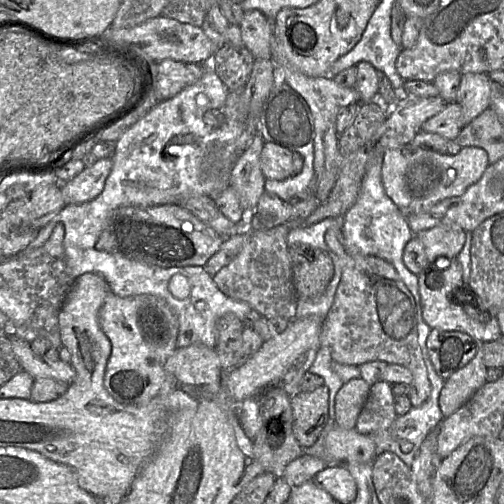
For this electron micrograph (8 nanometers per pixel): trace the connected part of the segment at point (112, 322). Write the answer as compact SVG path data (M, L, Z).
M110 291L101 307L100 325L111 342L104 384L114 400L122 405L143 406L160 391L164 365L177 349L179 322L167 303L155 296L120 297Z

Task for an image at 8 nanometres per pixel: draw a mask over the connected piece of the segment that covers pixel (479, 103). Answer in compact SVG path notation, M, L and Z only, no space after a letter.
M487 73L462 75L456 102L463 109L465 126L490 107L492 82Z

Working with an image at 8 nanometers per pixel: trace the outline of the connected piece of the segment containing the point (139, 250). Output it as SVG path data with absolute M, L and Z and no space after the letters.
M166 204L118 208L113 212L107 228L101 233L96 248L161 268L186 266L204 268L223 242L224 237L190 211L179 204Z

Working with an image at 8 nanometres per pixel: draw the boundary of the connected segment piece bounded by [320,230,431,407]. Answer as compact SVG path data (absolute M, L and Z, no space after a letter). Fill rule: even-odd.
M327 231L325 242L341 259L341 280L337 286L333 304L323 322L320 343L321 347L329 349L334 363L360 366L372 361L383 361L387 364L398 364L406 367L412 373L409 398L413 407L424 404L431 394L431 382L428 377L425 362L418 340L418 309L412 293L392 264L380 257L350 255L345 251L341 241Z

